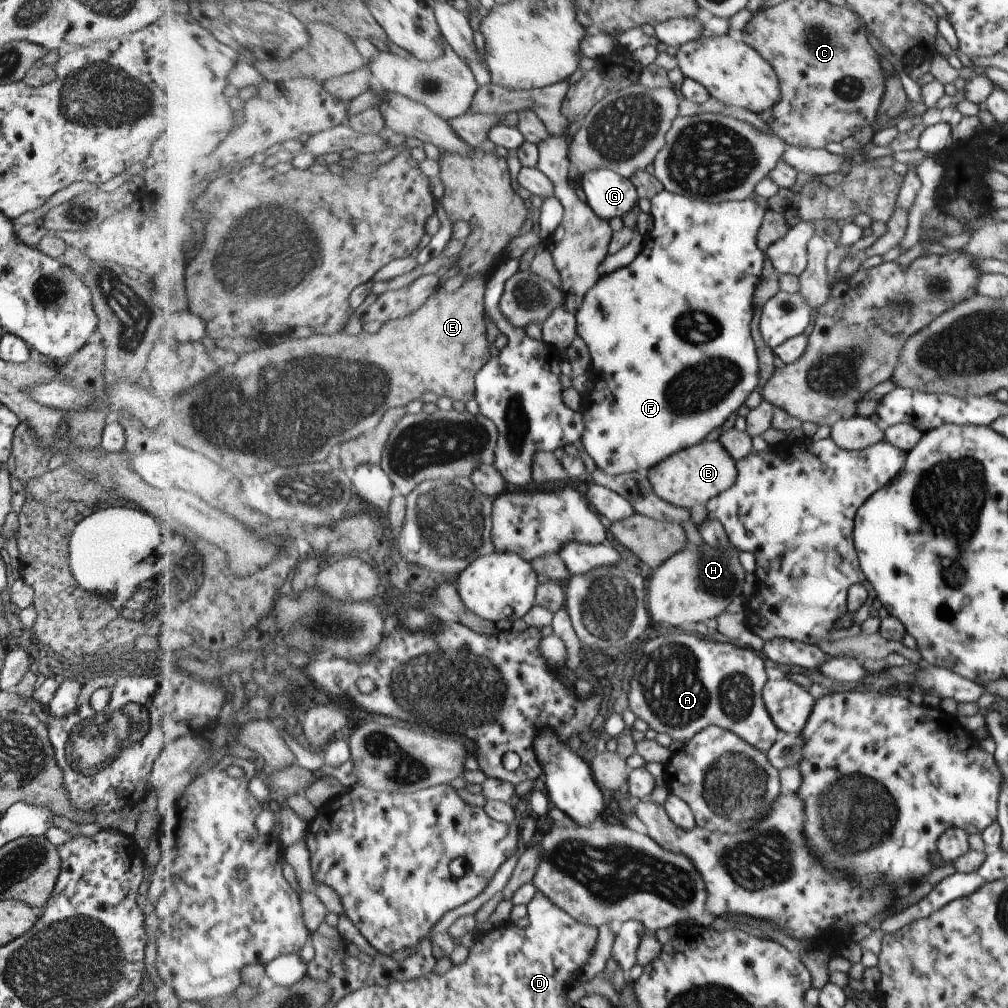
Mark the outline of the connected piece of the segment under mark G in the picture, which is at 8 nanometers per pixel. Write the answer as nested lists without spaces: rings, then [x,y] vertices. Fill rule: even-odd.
[[[612,169],[587,171],[582,174],[588,202],[605,219],[624,218],[640,204],[639,188],[631,178]]]

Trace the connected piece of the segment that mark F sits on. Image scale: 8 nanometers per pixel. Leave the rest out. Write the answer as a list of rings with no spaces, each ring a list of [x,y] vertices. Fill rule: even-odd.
[[[668,190],[651,199],[650,214],[654,221],[654,229],[645,236],[645,245],[641,254],[627,267],[622,267],[600,279],[600,282],[587,294],[584,306],[577,312],[579,336],[590,348],[592,365],[600,376],[596,378],[590,396],[584,398],[588,402],[582,409],[585,412],[587,432],[581,444],[586,448],[586,452],[592,455],[599,468],[612,476],[628,473],[643,476],[681,450],[706,441],[716,428],[722,428],[746,404],[746,400],[762,384],[761,358],[753,324],[758,307],[756,294],[759,293],[760,283],[764,280],[764,269],[767,265],[767,251],[759,245],[759,234],[767,217],[766,208],[762,208],[752,199],[715,203]],[[690,312],[708,312],[714,318],[682,318],[684,314],[690,314]]]

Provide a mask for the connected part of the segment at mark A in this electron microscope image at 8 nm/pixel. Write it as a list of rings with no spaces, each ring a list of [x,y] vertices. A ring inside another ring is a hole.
[[[669,630],[667,634],[651,639],[643,648],[644,656],[635,667],[627,692],[632,712],[646,721],[657,732],[666,732],[673,742],[688,744],[698,733],[712,725],[720,725],[737,732],[750,744],[767,753],[780,739],[780,730],[765,701],[764,689],[768,684],[766,660],[757,651],[740,648],[730,642],[700,638],[681,630]]]

